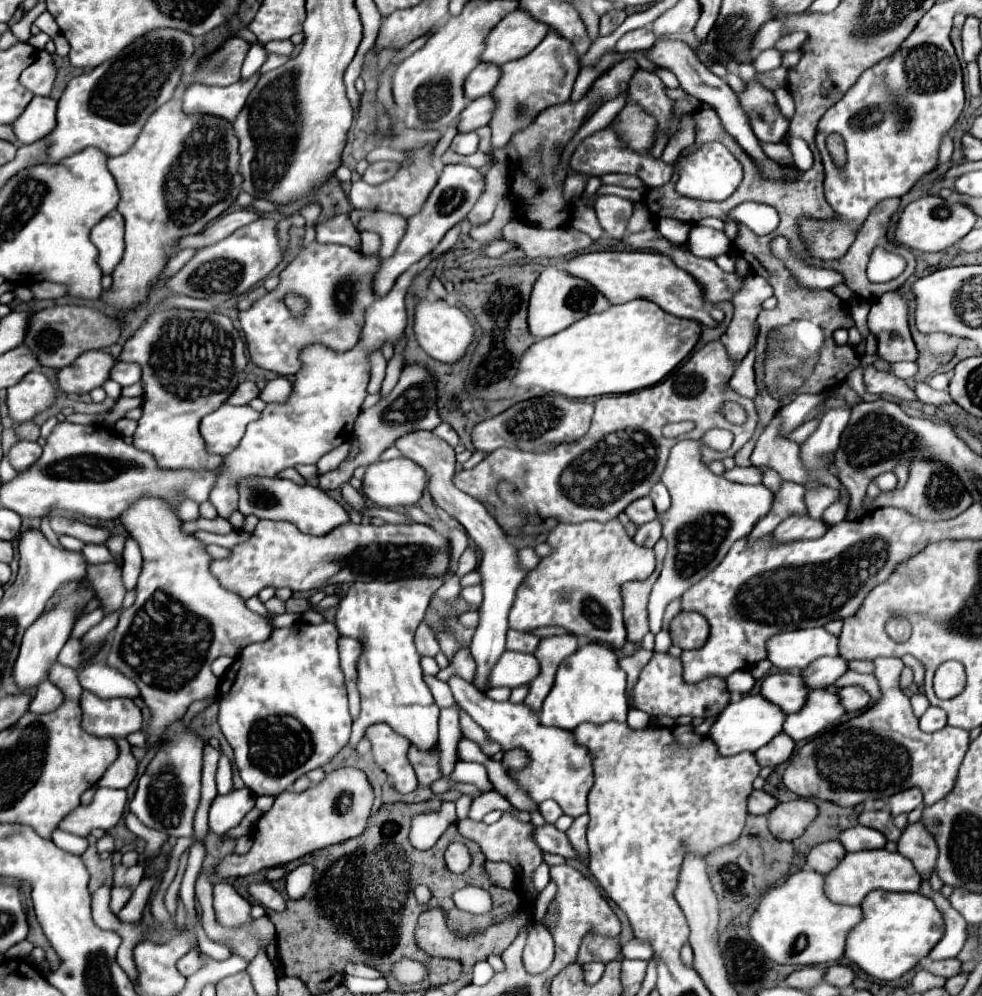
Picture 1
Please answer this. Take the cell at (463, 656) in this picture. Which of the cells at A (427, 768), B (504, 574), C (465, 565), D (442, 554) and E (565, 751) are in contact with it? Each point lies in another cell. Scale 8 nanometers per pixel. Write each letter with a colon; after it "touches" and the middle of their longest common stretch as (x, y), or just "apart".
A: apart
B: touches (475, 664)
C: apart
D: apart
E: touches (461, 678)

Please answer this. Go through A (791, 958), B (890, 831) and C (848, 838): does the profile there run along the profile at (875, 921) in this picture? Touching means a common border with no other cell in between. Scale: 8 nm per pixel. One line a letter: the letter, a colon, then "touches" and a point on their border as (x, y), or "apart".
A: touches (854, 928)
B: apart
C: apart

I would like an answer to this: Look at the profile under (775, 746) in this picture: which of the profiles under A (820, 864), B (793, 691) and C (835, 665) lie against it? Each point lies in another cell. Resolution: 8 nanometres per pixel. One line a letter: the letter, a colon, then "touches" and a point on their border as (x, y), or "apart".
A: apart
B: apart
C: apart

